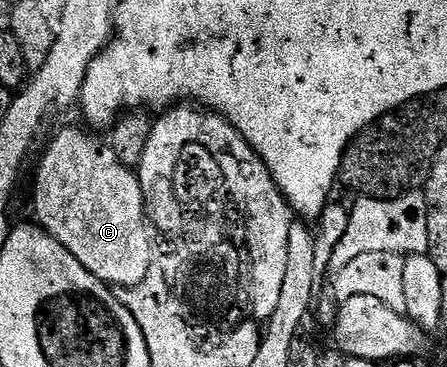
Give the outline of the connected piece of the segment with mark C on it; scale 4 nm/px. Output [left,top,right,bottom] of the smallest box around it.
[34,128,151,290]

